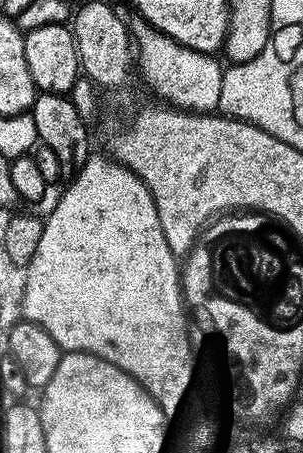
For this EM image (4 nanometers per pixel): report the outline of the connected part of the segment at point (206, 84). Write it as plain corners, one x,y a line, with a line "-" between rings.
140,18
134,21
131,24
131,40
135,45
135,64
139,72
141,68
146,86
157,95
154,97
186,112
216,113
219,109
219,94
223,90
222,61
216,55
191,50
167,38

